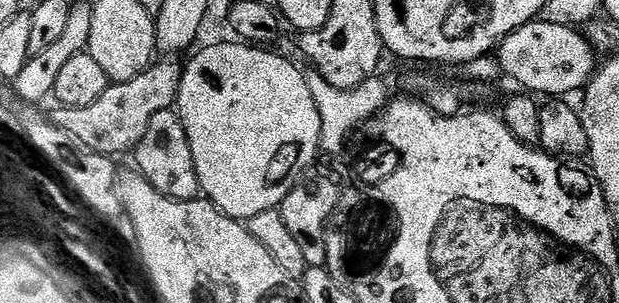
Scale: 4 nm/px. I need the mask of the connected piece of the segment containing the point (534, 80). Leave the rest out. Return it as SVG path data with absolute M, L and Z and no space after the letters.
M541 18L513 30L513 34L506 36L497 49L502 75L507 80L516 80L523 87L520 89L543 98L567 98L570 92L586 89L597 71L595 60L597 53L578 30L569 26L553 26L553 22L545 22Z

